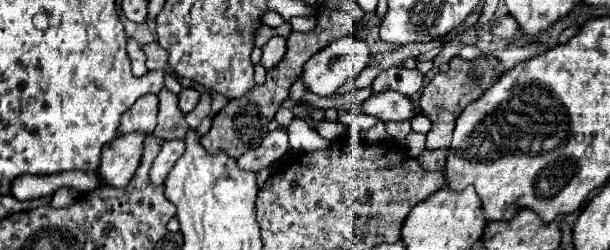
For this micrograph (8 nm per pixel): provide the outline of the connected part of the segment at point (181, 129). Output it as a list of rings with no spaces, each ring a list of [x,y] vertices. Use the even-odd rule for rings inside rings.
[[[162,90],[158,97],[159,121],[157,121],[153,135],[157,135],[163,141],[185,139],[185,135],[191,127],[185,123],[185,117],[179,111],[176,95],[168,90]]]

